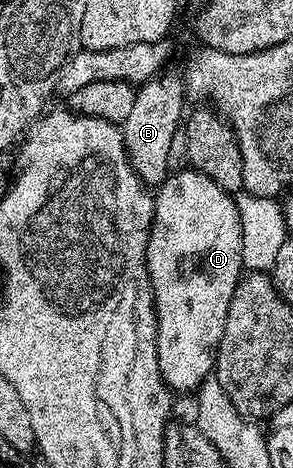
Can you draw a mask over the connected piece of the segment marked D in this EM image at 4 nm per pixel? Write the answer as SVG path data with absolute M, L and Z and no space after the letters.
M190 167L172 172L158 186L154 198L155 214L147 244L147 266L155 296L157 363L168 389L176 394L187 393L190 389L191 392L198 390L201 379L212 376L229 303L233 291L239 286L239 278L245 273L241 259L241 219L237 215L234 196L217 187L209 175L201 175Z

